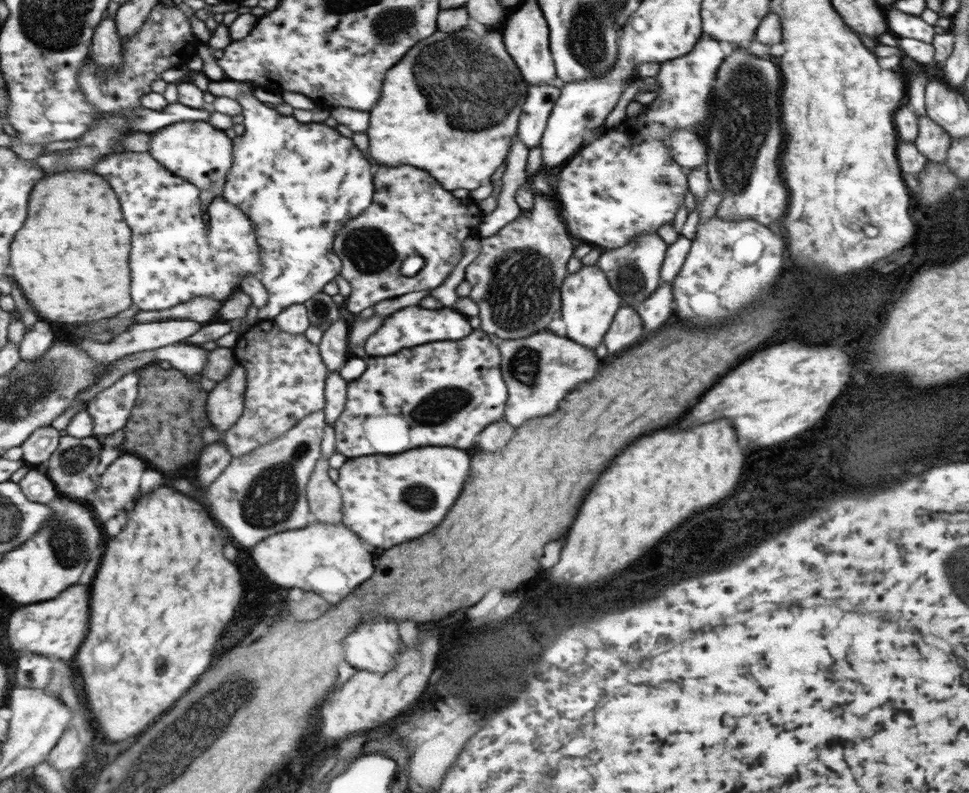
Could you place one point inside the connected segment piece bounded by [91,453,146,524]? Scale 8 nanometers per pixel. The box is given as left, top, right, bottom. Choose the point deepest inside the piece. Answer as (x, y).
(120, 484)

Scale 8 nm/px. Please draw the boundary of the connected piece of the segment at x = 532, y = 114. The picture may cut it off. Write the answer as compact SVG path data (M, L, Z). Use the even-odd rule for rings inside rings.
M529 85L524 114L520 118L520 127L516 135L529 149L536 148L541 143L547 121L560 93L561 89L558 86Z

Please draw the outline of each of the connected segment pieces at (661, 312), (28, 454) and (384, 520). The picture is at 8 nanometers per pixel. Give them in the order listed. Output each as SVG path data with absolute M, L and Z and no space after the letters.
M672 284L659 285L657 290L658 294L654 294L654 298L648 298L648 302L642 302L636 308L636 312L640 314L640 318L644 322L646 332L660 330L672 314L672 306L674 306L674 302L670 302L674 296Z
M54 425L42 427L37 432L21 446L24 448L23 458L33 467L45 468L44 464L48 464L46 460L50 460L60 448L63 436Z
M428 446L422 450L410 450L394 456L386 454L376 453L372 456L348 459L340 468L340 479L337 481L345 498L344 523L357 531L367 544L384 550L420 538L422 534L436 528L460 496L470 474L470 456L464 450L450 446Z

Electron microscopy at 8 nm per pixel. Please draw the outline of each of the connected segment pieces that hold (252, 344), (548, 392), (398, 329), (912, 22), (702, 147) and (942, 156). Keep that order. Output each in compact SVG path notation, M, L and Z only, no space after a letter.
M261 319L240 335L234 349L240 365L249 371L244 416L226 432L223 440L234 459L284 437L306 417L326 410L330 368L321 353L321 345L310 342L306 334L290 334L276 320Z
M542 330L526 338L500 340L500 371L508 390L503 418L508 424L518 428L530 418L552 414L558 410L558 404L568 392L572 392L578 384L594 378L598 366L596 354L572 340L550 330Z
M410 306L400 312L394 312L390 318L386 318L384 326L366 340L364 350L372 357L390 356L390 354L398 352L400 348L410 348L410 346L418 346L418 344L426 344L426 342L438 342L438 338L448 341L460 340L473 331L468 318L450 308L426 310L426 308Z
M886 8L886 18L889 21L889 32L898 38L914 38L914 40L932 43L936 36L932 25L924 22L920 17L900 12L896 8Z
M677 131L666 136L664 145L670 149L670 155L684 169L703 168L708 158L708 146L702 136L692 131Z
M918 116L919 134L916 137L916 148L932 162L946 162L951 138L934 120L928 116Z

